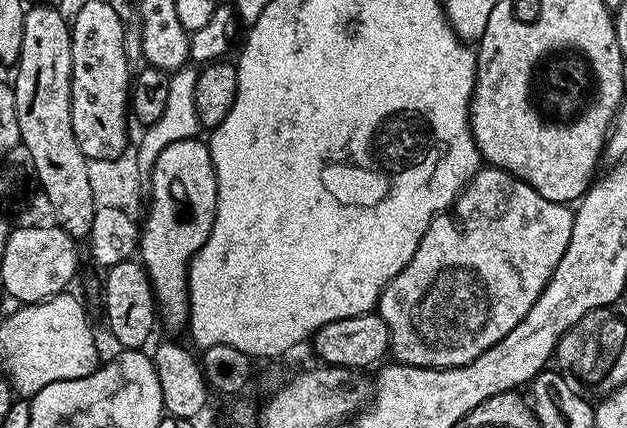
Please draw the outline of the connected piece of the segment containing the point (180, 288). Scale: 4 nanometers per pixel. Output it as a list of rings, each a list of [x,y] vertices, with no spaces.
[[[198,137],[180,139],[176,143],[168,143],[164,151],[160,151],[160,159],[156,159],[153,173],[148,177],[148,207],[146,222],[140,225],[140,260],[150,277],[154,288],[154,300],[157,302],[156,313],[170,329],[178,329],[190,319],[190,260],[198,254],[200,247],[208,239],[216,219],[218,206],[218,184],[216,171],[212,163],[210,146]]]

